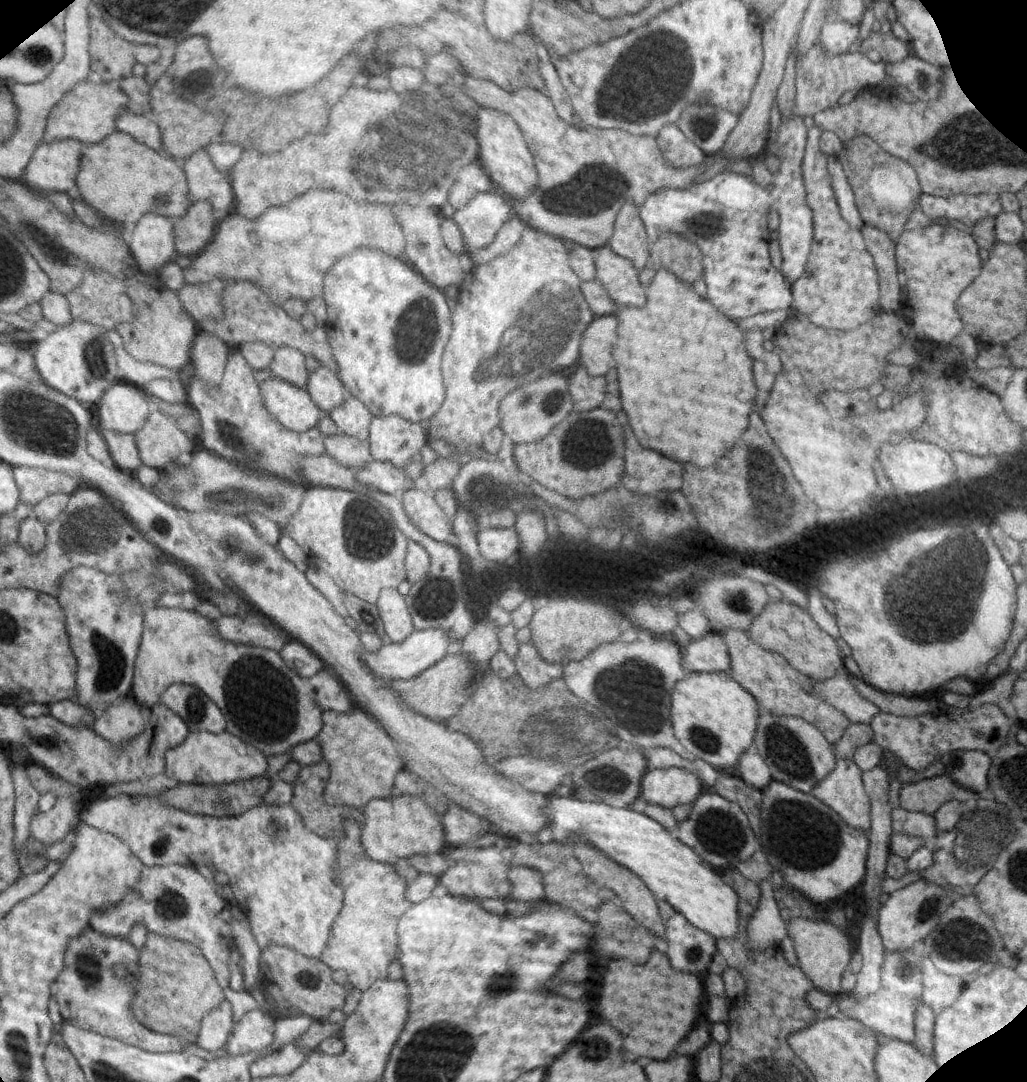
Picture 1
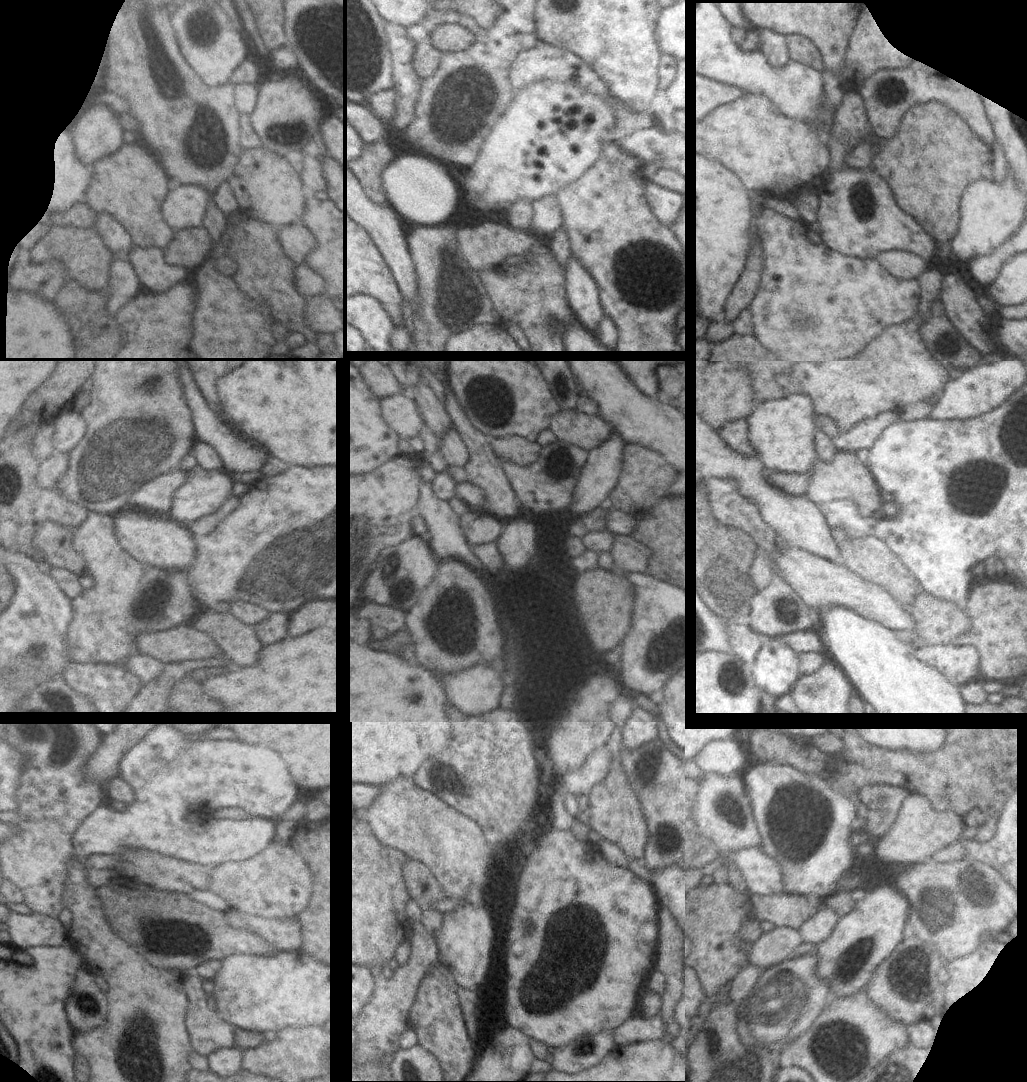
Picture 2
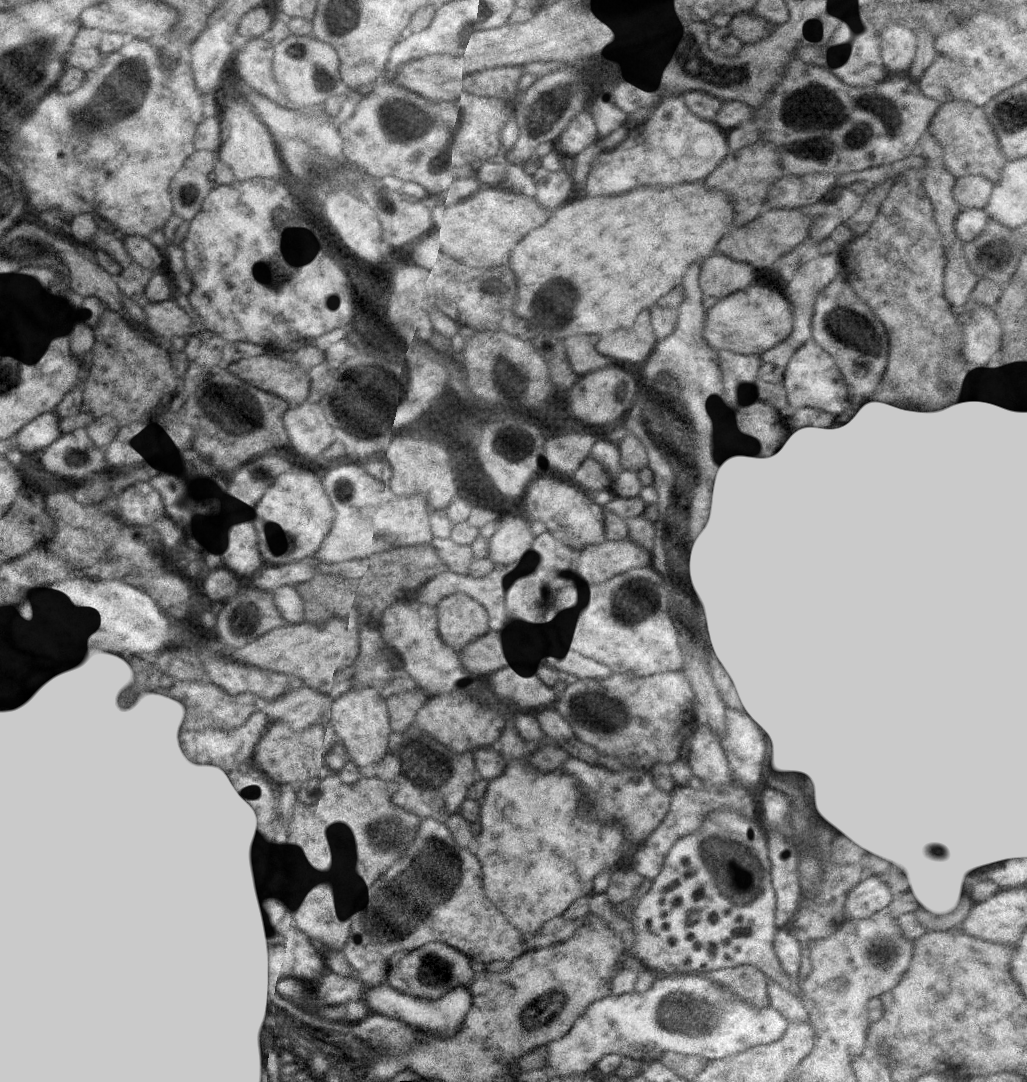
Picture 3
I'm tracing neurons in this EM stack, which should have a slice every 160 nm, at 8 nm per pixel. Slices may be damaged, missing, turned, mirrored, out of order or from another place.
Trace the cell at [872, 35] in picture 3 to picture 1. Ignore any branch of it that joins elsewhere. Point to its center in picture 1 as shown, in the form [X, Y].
[711, 47]

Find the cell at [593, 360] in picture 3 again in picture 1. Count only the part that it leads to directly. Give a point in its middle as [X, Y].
[587, 394]

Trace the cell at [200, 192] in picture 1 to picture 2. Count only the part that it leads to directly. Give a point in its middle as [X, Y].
[154, 273]

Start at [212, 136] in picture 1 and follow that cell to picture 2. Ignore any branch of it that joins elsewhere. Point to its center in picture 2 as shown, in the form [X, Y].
[84, 258]

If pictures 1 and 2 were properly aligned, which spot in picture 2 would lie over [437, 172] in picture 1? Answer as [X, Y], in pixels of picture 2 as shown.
[165, 458]

